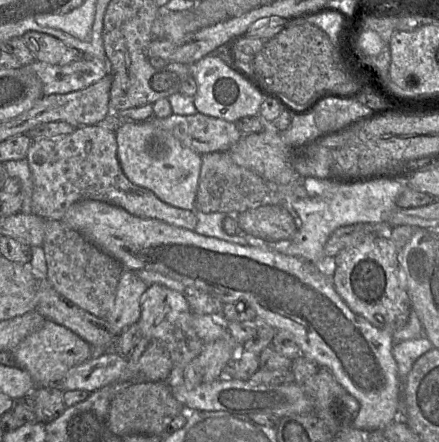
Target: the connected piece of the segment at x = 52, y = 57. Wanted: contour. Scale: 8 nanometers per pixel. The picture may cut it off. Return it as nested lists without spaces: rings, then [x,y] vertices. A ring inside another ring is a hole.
[[[28,31],[21,38],[38,62],[65,66],[80,60],[83,56],[80,51],[46,33]]]

